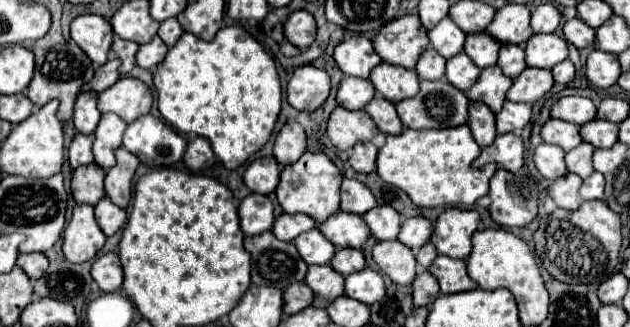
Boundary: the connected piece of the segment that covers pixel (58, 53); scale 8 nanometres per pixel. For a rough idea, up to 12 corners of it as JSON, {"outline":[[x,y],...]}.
{"outline":[[74,41],[34,49],[26,91],[36,107],[58,99],[60,121],[72,117],[92,61]]}

